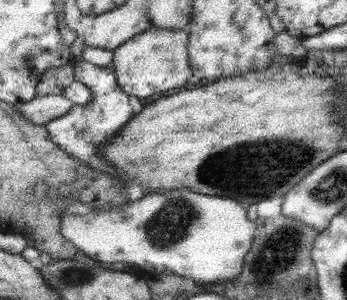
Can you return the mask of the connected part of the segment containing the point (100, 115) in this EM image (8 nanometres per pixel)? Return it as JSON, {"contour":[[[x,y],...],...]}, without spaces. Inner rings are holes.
{"contour":[[[87,61],[75,64],[76,81],[87,84],[93,92],[89,105],[74,107],[67,115],[54,119],[46,124],[50,131],[52,140],[57,142],[64,150],[67,150],[73,157],[87,162],[89,165],[105,169],[106,161],[98,154],[98,149],[107,142],[114,133],[119,131],[125,121],[133,116],[133,111],[127,103],[127,93],[120,88],[119,81],[111,67],[97,66]],[[93,108],[95,115],[93,115]]]}

